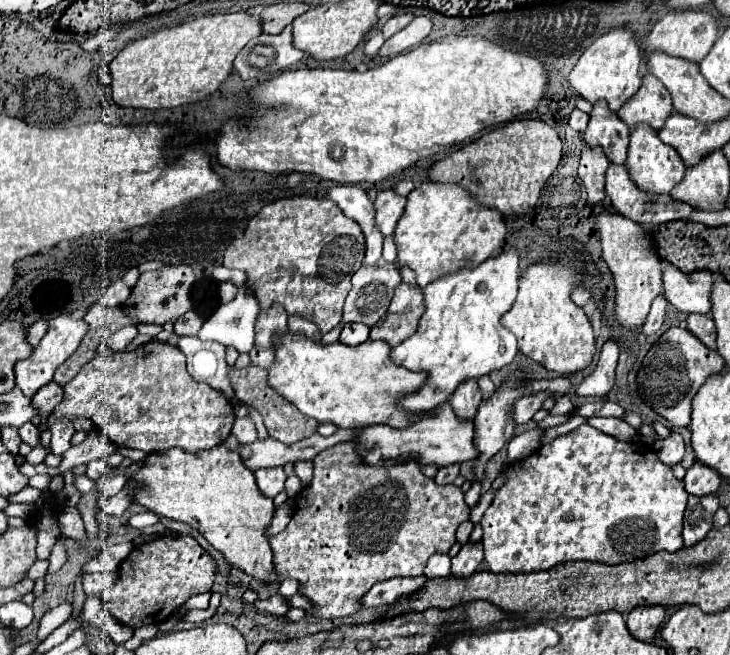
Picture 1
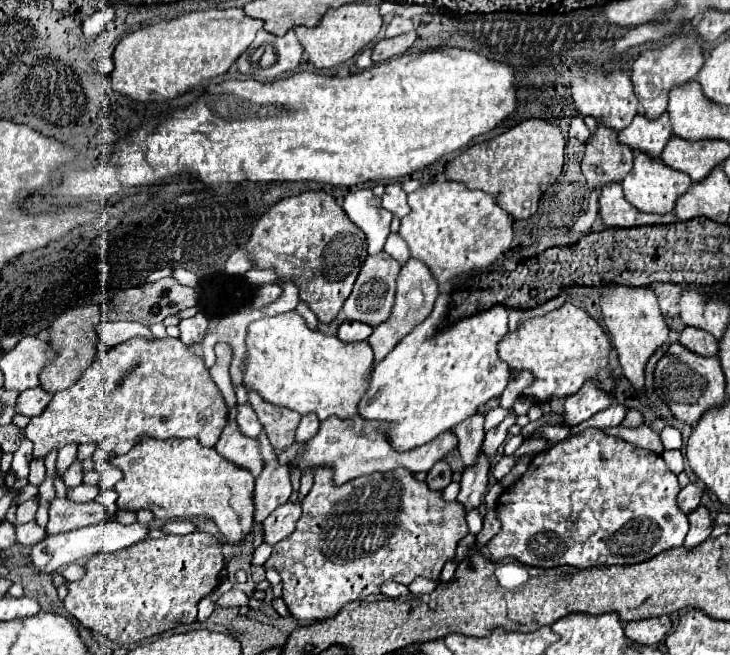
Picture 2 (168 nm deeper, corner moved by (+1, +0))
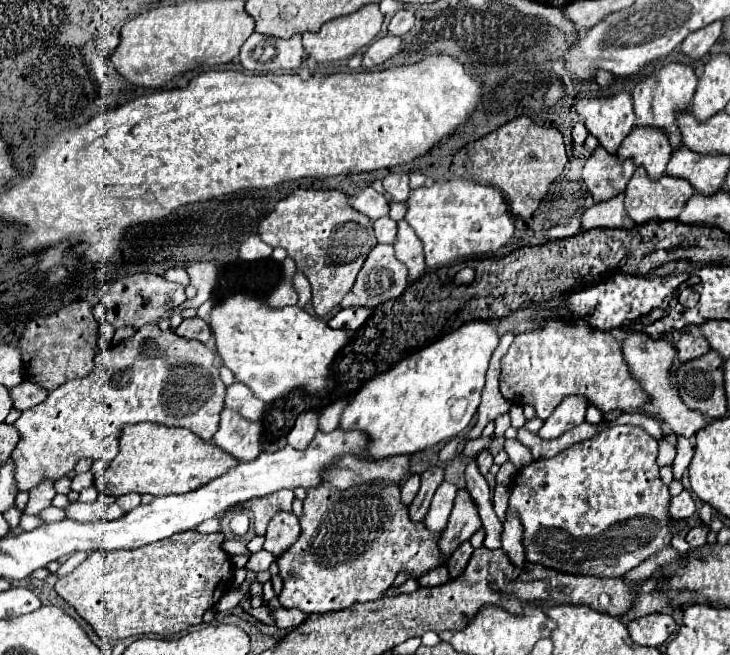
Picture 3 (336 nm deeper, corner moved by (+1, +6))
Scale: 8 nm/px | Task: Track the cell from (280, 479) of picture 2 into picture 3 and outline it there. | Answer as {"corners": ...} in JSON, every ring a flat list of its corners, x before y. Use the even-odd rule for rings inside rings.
{"corners":[[281,490,281,494,269,494,265,498,253,498,243,504,238,504,235,507,229,509,221,518,231,518,234,515,234,511,238,509,249,508,253,512,253,526,255,526,255,532,259,536,265,534,267,530,267,524,269,520,273,518,275,512,279,510,291,510,291,502,293,502,295,494,293,490]]}

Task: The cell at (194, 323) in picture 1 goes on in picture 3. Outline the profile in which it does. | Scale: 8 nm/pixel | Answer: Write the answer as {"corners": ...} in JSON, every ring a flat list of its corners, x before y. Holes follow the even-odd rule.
{"corners":[[199,316,189,318,189,320,183,320,175,332,177,332,179,336,183,336,183,338,199,340,199,342,203,342,203,344,211,338,211,328,209,328,209,324,207,324,203,318,199,318]]}

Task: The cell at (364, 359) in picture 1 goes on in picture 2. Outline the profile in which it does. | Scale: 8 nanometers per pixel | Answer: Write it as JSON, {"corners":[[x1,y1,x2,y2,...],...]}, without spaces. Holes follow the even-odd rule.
{"corners":[[295,310,252,322,245,340,243,384,269,404,285,406,299,414,315,412,319,420,329,416,349,418,357,414,357,404,369,388,369,366,373,362,369,342,349,344,341,342,337,336,305,326,305,320]]}

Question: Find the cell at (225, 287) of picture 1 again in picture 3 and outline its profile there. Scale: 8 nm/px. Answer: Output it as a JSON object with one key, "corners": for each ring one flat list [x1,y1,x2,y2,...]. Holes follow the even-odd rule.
{"corners":[[257,234,249,236,241,248,239,248,239,260,245,260,245,262,253,262,253,260,263,260,263,258,269,258,271,256,271,246,267,246,265,242,261,242,261,238]]}

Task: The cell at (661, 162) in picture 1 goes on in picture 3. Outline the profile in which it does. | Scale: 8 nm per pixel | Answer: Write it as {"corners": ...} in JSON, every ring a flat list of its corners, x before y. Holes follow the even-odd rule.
{"corners":[[639,166,633,172,633,178,629,180,627,188,625,188,625,210,627,214,637,222,649,222,653,218,657,220,677,220,681,206,685,204,685,200,693,194,693,186,689,186,689,182,685,182,685,178,673,178,673,176,661,176,659,180,651,180,645,170,641,170]]}

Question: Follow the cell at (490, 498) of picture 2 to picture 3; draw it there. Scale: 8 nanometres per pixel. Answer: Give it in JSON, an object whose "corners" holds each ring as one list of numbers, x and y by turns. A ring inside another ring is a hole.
{"corners":[[505,462,505,464,499,468,499,472,497,472,497,476,495,476,495,482,497,482,497,484,511,484,515,474,517,474,517,468,515,468,511,462]]}

